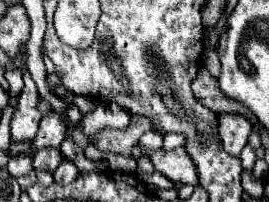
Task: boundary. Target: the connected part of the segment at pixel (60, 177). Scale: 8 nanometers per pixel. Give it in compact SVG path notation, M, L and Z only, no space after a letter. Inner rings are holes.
M63 161L63 163L55 169L53 179L55 179L55 183L59 183L59 185L69 185L69 183L73 183L73 181L77 179L77 175L79 175L79 169L75 167L75 163Z

